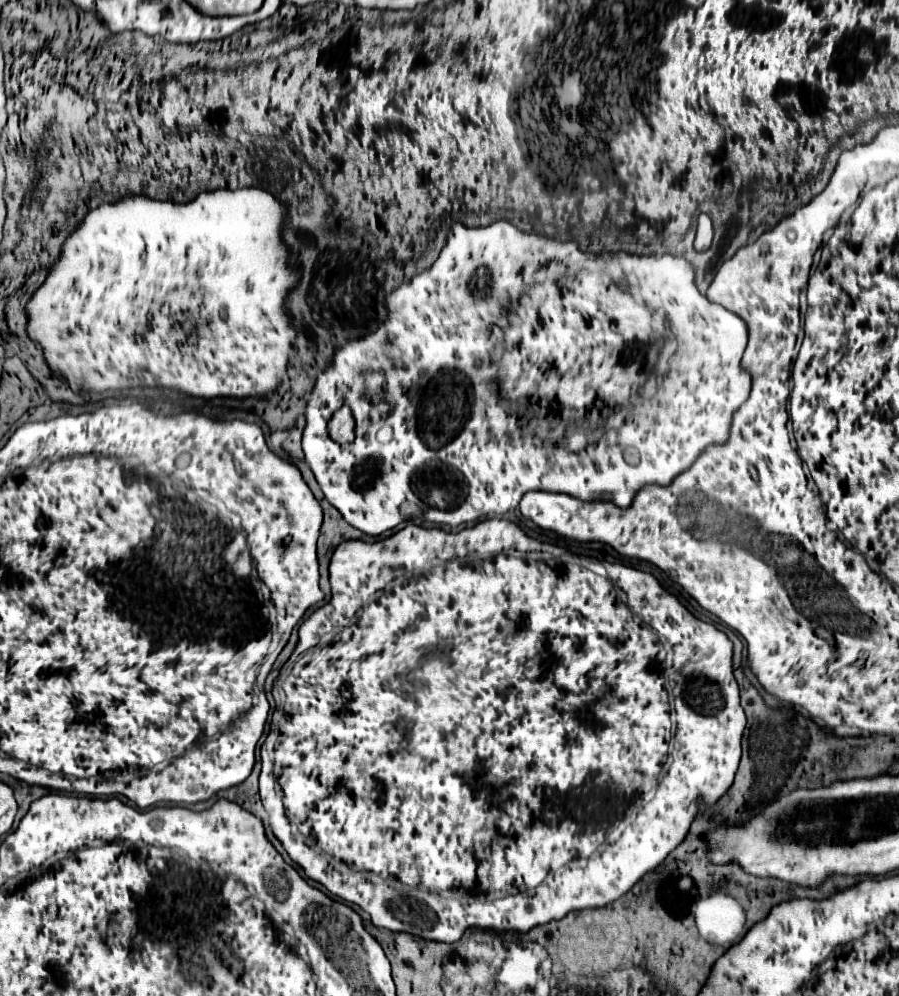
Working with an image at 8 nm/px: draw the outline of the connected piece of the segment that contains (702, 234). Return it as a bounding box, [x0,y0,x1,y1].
[695,213,713,251]

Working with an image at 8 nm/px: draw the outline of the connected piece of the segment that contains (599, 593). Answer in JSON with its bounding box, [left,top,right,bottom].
[259,519,747,943]

